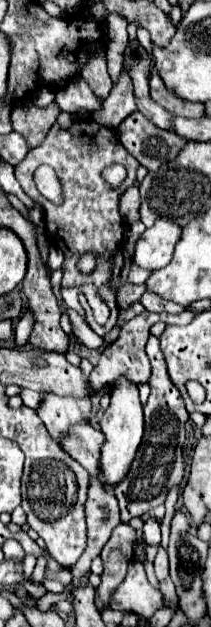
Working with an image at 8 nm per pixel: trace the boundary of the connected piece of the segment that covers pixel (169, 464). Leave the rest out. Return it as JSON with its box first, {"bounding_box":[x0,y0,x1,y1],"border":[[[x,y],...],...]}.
{"bounding_box":[115,336,189,522],"border":[[[157,336],[149,338],[147,356],[151,362],[151,378],[149,378],[151,396],[145,404],[145,434],[135,454],[135,462],[131,462],[131,470],[127,472],[127,478],[123,478],[119,486],[115,486],[115,496],[119,500],[123,522],[135,516],[143,516],[145,512],[151,512],[153,508],[163,504],[167,498],[167,492],[173,486],[181,484],[183,472],[185,472],[183,444],[185,444],[185,424],[189,420],[189,412],[185,410],[179,390],[171,386]]]}

